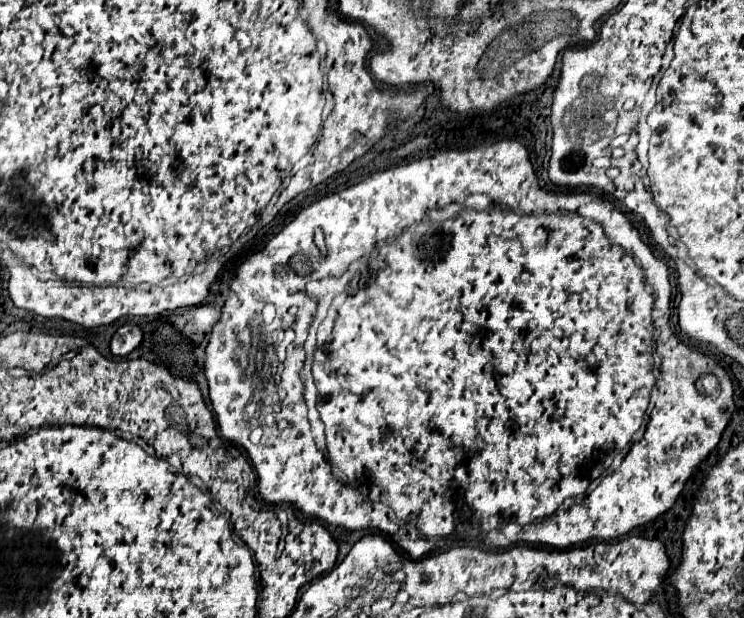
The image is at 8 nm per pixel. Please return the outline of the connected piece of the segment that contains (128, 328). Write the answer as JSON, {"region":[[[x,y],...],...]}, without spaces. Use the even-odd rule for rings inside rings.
{"region":[[[123,325],[111,339],[111,353],[125,357],[143,341],[143,331],[137,325]]]}

